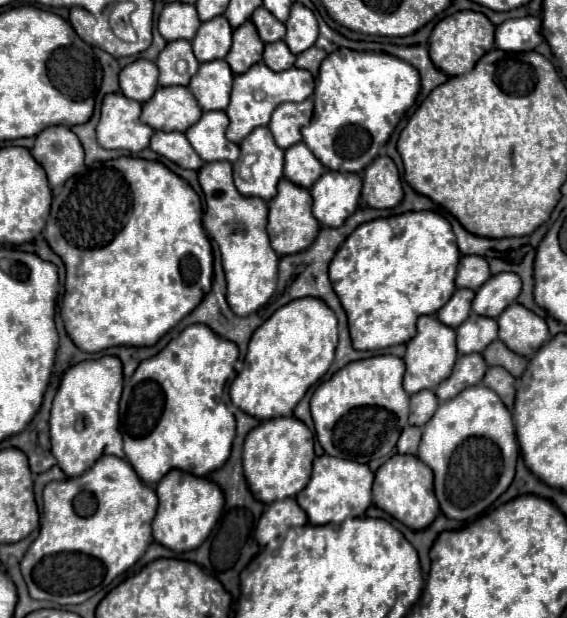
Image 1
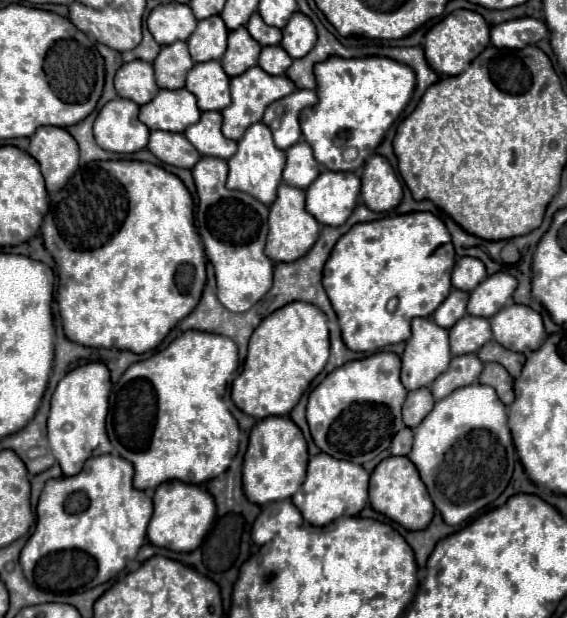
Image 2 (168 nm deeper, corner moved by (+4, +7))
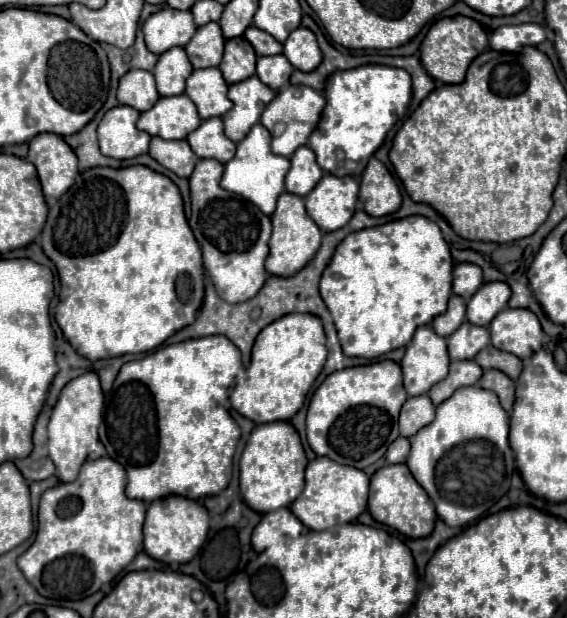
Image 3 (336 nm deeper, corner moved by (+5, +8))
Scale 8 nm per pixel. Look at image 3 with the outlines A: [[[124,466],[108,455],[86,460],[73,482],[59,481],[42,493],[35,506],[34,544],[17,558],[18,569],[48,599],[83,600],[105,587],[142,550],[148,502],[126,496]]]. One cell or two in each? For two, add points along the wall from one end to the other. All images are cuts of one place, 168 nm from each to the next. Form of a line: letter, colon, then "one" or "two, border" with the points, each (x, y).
A: one

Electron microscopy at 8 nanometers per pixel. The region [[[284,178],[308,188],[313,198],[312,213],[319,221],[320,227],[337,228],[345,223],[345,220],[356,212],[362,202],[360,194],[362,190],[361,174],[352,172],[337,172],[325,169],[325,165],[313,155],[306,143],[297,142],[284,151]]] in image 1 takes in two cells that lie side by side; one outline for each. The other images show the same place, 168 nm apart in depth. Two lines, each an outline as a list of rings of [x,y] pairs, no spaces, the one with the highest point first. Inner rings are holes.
[[[297,142],[285,149],[283,174],[287,180],[309,189],[325,172],[325,165],[313,155],[306,143]]]
[[[326,169],[308,190],[313,198],[312,213],[320,227],[342,226],[362,204],[361,174]]]

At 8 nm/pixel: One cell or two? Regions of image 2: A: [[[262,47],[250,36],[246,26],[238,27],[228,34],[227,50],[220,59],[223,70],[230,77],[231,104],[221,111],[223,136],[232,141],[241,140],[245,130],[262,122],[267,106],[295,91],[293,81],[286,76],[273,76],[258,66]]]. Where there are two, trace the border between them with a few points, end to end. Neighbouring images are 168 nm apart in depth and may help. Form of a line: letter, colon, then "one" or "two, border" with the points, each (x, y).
A: two, border (257, 66), (247, 68), (230, 78)

